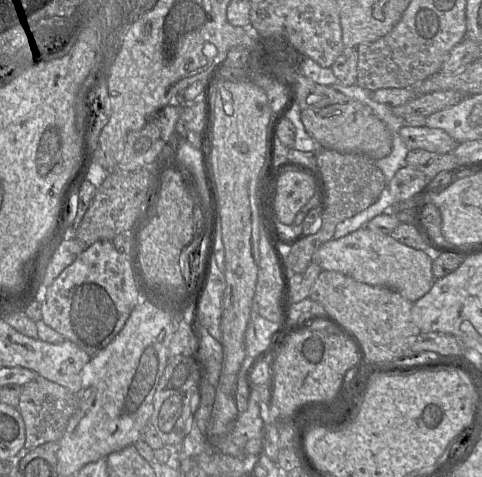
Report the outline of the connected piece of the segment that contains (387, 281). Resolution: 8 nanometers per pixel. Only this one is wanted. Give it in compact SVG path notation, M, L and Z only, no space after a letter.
M361 227L321 245L313 254L311 262L316 263L322 270L339 272L358 282L386 287L414 303L426 295L435 283L432 261L433 255L429 252L406 246L390 235Z

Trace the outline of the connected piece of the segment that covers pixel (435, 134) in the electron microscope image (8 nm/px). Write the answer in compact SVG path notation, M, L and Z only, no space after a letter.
M427 126L400 129L399 135L409 151L422 149L433 153L452 153L458 143L444 130Z

